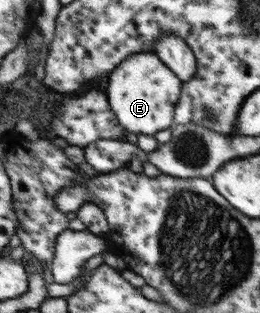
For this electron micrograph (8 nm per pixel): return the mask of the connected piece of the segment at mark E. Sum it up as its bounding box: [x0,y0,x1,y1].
[105,52,183,136]

